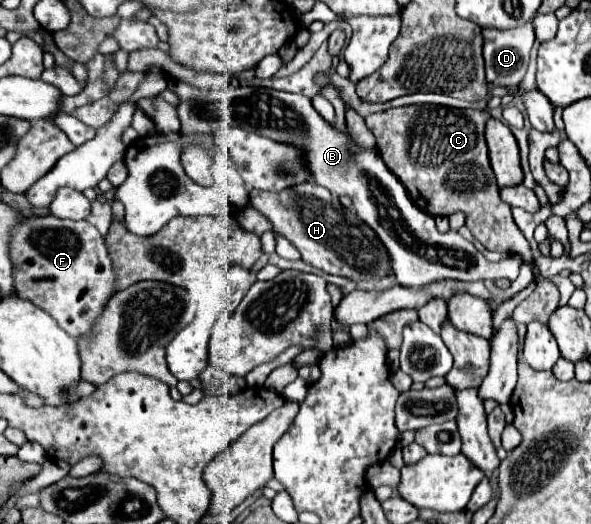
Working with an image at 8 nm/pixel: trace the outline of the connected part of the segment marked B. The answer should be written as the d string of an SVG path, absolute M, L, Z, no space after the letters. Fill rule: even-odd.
M169 79L167 89L179 97L177 113L183 133L213 133L221 127L235 125L283 141L285 145L297 145L303 149L303 163L311 179L329 189L333 195L347 195L361 221L365 221L377 237L383 241L387 255L391 257L391 269L397 283L405 287L421 287L439 279L511 279L515 281L523 265L523 257L507 255L497 263L487 261L467 239L457 231L439 233L429 213L421 211L411 199L405 185L395 177L381 161L375 149L361 149L353 143L351 133L327 123L311 105L309 97L293 95L287 91L275 91L267 87L227 87L205 91L185 81ZM219 109L219 113L215 113Z

